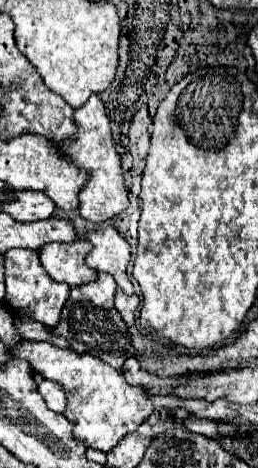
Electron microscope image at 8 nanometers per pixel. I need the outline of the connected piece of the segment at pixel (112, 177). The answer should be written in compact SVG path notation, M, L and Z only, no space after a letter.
M91 95L91 99L83 107L75 109L73 119L77 125L77 133L71 139L65 139L63 143L53 143L53 147L71 163L75 163L81 171L89 171L89 181L79 191L79 209L77 209L79 215L97 225L109 223L127 207L129 199L127 199L127 187L121 171L121 159L113 147L109 117L105 113L105 105L101 97Z

